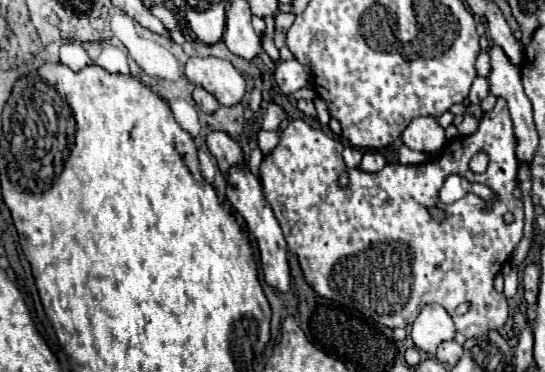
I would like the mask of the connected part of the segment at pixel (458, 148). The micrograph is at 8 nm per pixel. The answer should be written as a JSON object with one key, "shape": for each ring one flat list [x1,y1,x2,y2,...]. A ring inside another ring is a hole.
{"shape":[[498,97,498,103,494,105,494,109,482,115,480,125,478,125,478,131,472,133,472,135,460,135,460,137,456,137,456,139,450,139,434,161,426,161,426,163,420,163,420,165,400,165,400,163,396,163,396,165,386,165,382,171,366,173,366,171,362,171,362,169,358,169,358,167,356,167,356,169,348,169,346,163,342,161,342,149,344,149,344,147,342,147,340,141,328,137,328,135,326,135,324,131,320,131,320,129,310,127,310,125,304,123,302,119,296,119,296,121,290,121,290,123,288,123,288,127,286,127,286,129,282,131,282,135,280,135,280,143,278,143,268,155,264,155,264,159,262,159,262,163,260,163,260,183,262,183,262,191,264,191,266,199,268,199,268,203,272,205,274,215,276,215,278,223,280,223,280,227,282,227,282,231,284,231,284,237,286,237,286,241,288,241,290,253,294,253,294,255,298,257,298,261,300,261,300,267,302,267,302,271,304,271,304,277,306,277,308,285,310,285,320,297,338,301,338,303,342,303,342,305,346,305,346,307,354,307,354,309,360,311,362,315,374,319,376,323,386,325,386,327,390,327,390,329,412,325,414,319,418,317,418,311,420,311,424,305,430,305,430,303,442,305,442,307,448,311,448,315,454,319,456,329,458,329,466,339,484,335,486,331,492,331,492,329,500,329,500,327,506,323,506,319,508,319,508,305,506,305,504,293,498,293,498,291,494,289,492,281,494,281,496,273,502,269,502,265,510,259,514,247,520,243,520,239,522,239,522,229,524,229,524,207,522,207,522,201,512,195,514,187,518,185,518,159,516,159,516,137,514,137,512,119,510,119,510,113,508,113,508,107,506,107,506,99],[480,151,484,151,484,153,488,155,488,169,486,169,484,173,476,173,476,175,474,175,474,173,470,171,468,163,470,163,472,155,476,155,476,153,480,153],[342,173,348,173,348,185,346,185,346,187,340,187,340,185,338,185,338,177,340,177],[454,173,460,175,460,177,464,177,468,183,486,183,488,187,492,187,492,189,500,195,500,199,498,199,498,201,486,201,486,203,484,203,478,195,466,193,460,201,454,201,454,203,450,203,450,205,444,205,444,203,438,199,438,191,440,191,444,179,446,179,448,175,454,175],[508,211,512,211,514,217,516,217,516,221,514,221,512,225,506,225,504,219,502,219,504,213,508,213],[460,303,470,303,468,313,464,313,464,315,456,315,456,313,454,313,454,309,456,309]]}

